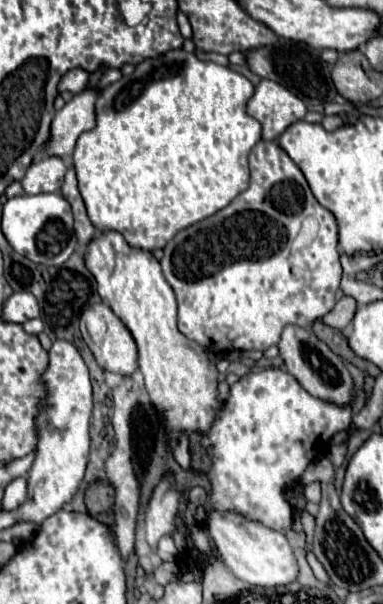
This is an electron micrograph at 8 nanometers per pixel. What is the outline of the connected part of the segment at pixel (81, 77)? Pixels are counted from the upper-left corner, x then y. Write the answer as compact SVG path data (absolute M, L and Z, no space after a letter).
M73 68L73 70L69 70L69 72L61 78L59 90L61 90L61 92L69 90L69 92L77 94L77 92L81 92L81 90L87 86L87 80L89 80L89 74L87 74L83 68Z

